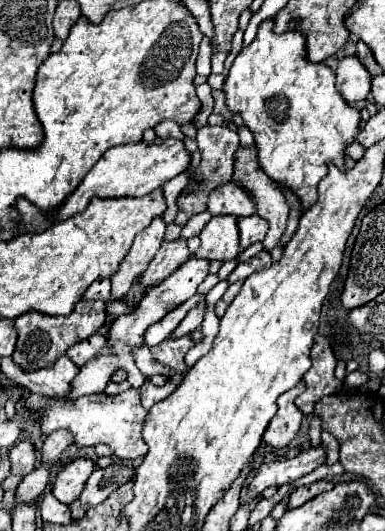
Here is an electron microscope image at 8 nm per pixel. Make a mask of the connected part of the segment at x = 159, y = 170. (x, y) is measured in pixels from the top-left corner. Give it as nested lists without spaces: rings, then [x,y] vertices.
[[[162,140],[156,144],[128,144],[128,146],[114,146],[110,150],[106,150],[106,154],[96,162],[96,166],[84,176],[84,180],[78,184],[78,188],[52,212],[52,214],[44,214],[40,210],[36,210],[36,206],[26,200],[26,198],[18,198],[16,200],[16,210],[20,214],[20,222],[18,222],[18,232],[26,234],[26,232],[44,232],[46,228],[66,220],[70,214],[78,214],[84,212],[86,206],[90,204],[90,200],[94,196],[100,198],[118,198],[118,196],[146,196],[148,192],[160,188],[164,182],[168,182],[170,178],[174,178],[176,174],[184,172],[190,164],[190,154],[184,148],[184,142],[180,140]]]

